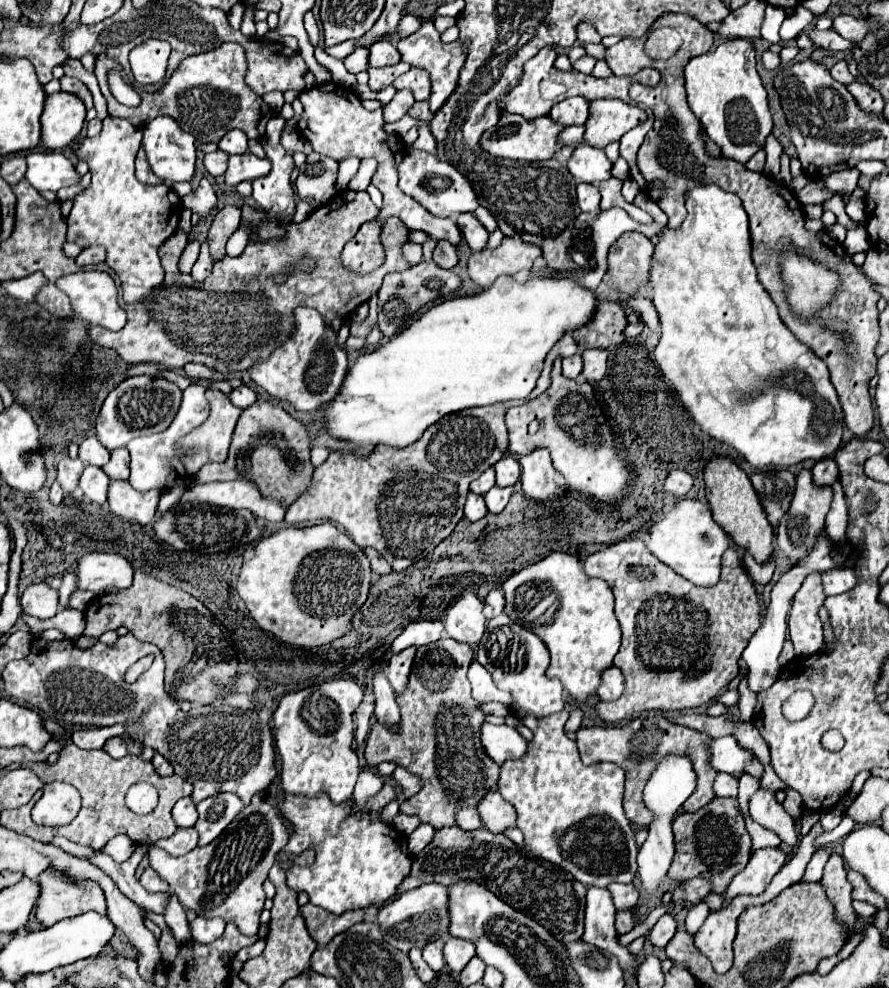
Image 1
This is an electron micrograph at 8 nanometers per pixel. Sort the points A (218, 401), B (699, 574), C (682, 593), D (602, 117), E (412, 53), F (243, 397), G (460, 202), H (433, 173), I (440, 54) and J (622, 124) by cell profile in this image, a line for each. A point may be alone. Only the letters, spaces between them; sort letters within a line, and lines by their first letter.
A
B
C
D J
E I
F
G H

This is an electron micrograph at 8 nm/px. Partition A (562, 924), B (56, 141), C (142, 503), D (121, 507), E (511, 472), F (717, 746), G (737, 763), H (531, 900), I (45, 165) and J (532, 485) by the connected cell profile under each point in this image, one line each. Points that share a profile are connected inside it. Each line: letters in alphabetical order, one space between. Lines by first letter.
A H
B
C D
E
F G
I
J

